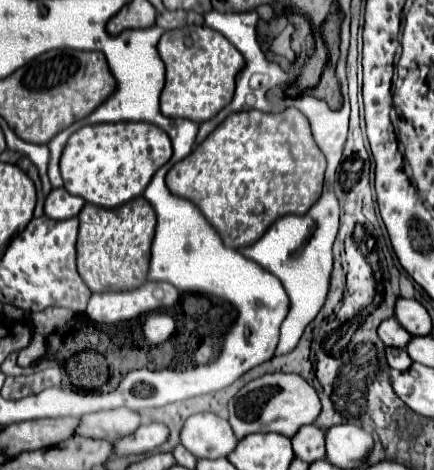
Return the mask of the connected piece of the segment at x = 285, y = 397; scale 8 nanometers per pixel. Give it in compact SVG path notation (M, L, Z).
M264 374L248 382L228 404L230 426L238 440L254 432L278 432L292 438L302 426L314 424L322 404L316 390L298 374Z

